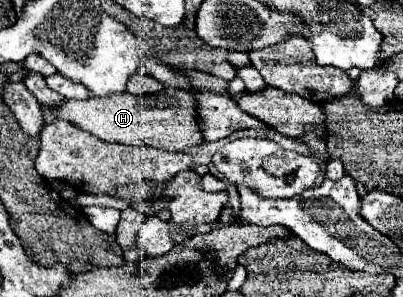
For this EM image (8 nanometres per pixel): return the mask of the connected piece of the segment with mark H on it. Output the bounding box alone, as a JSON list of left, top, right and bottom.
[42,88,206,152]

